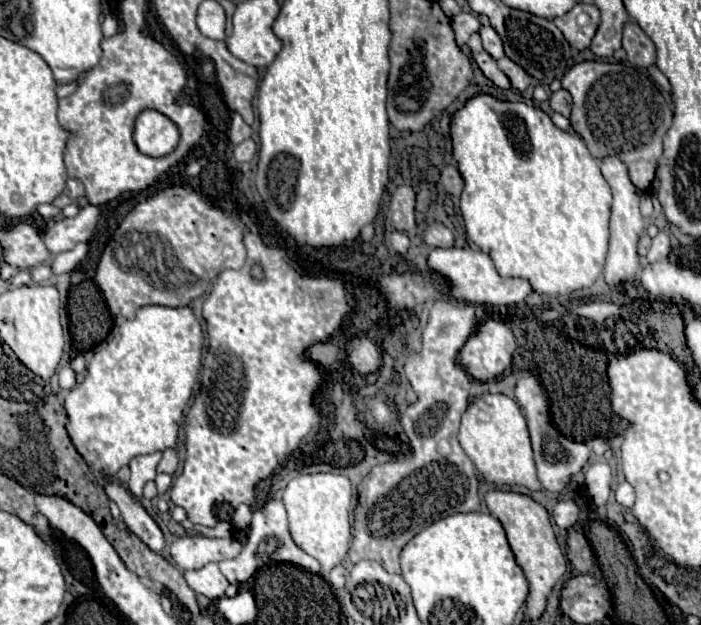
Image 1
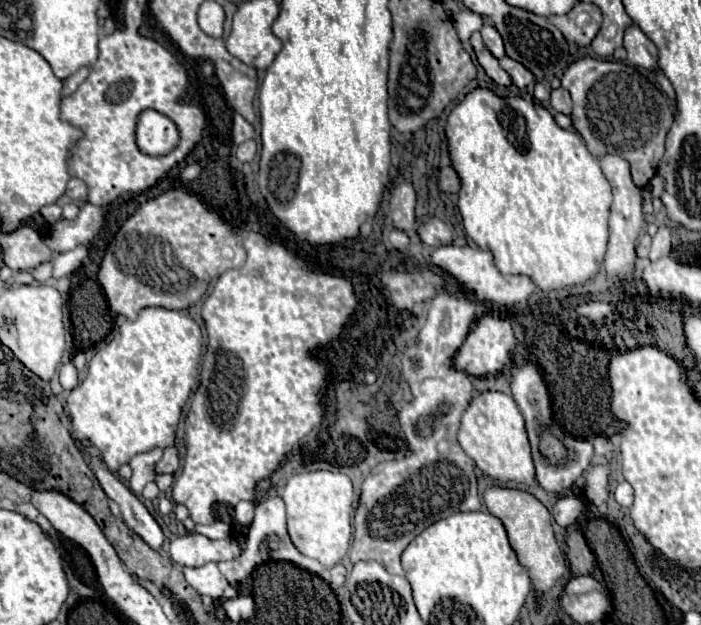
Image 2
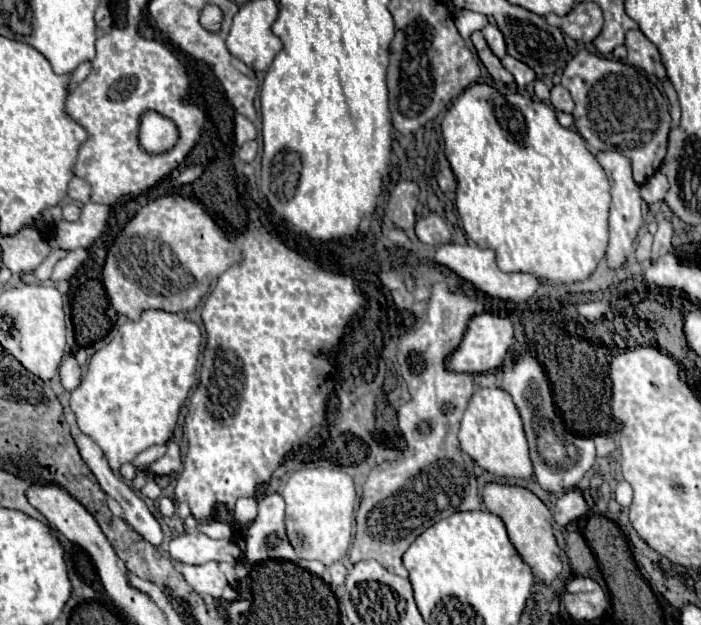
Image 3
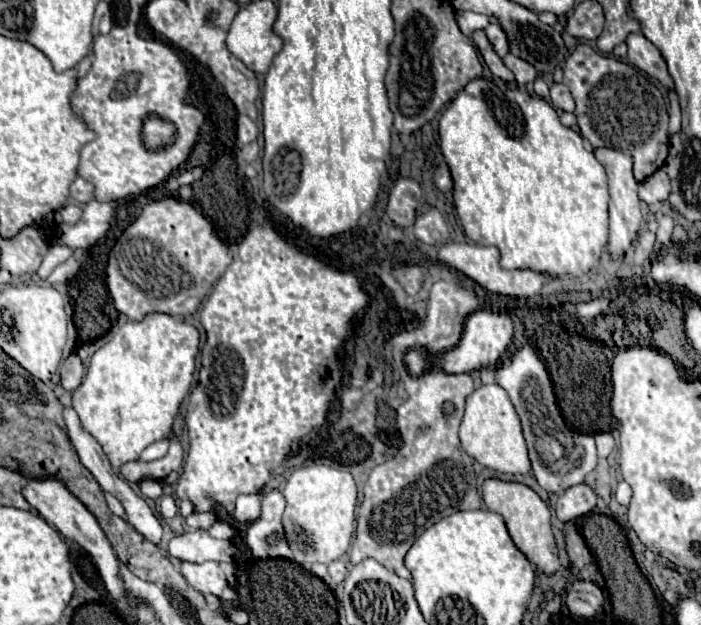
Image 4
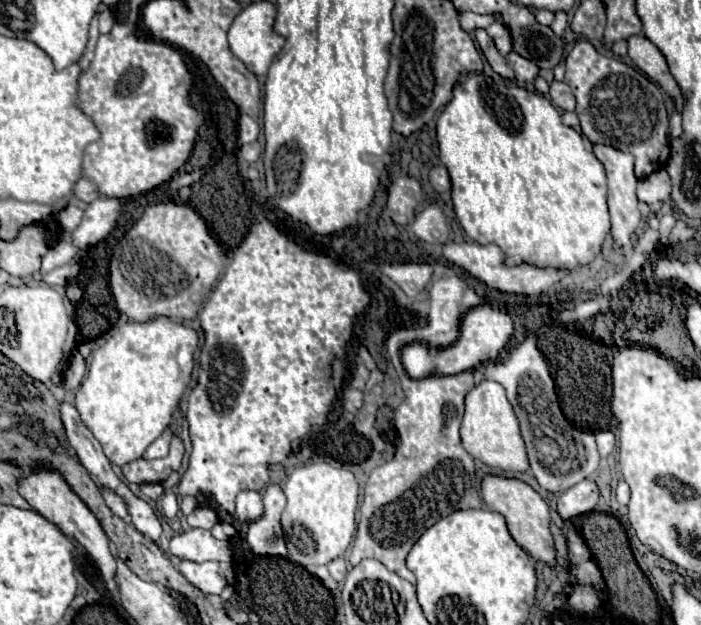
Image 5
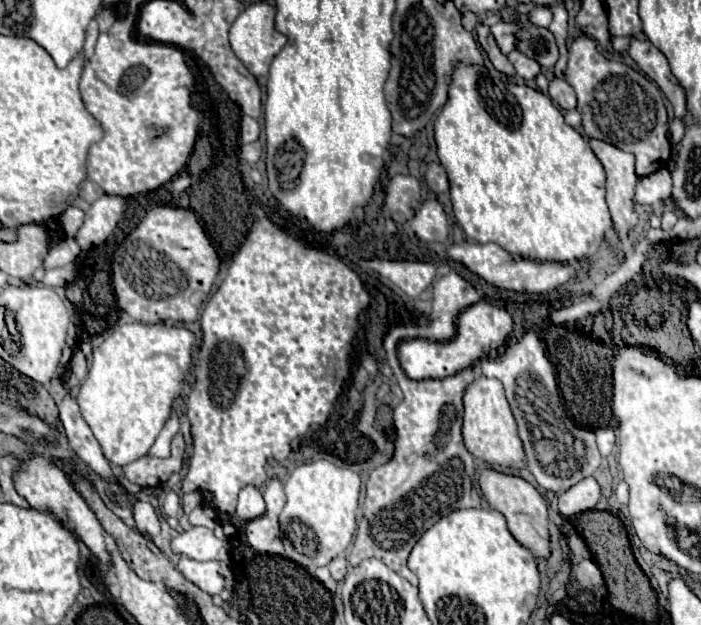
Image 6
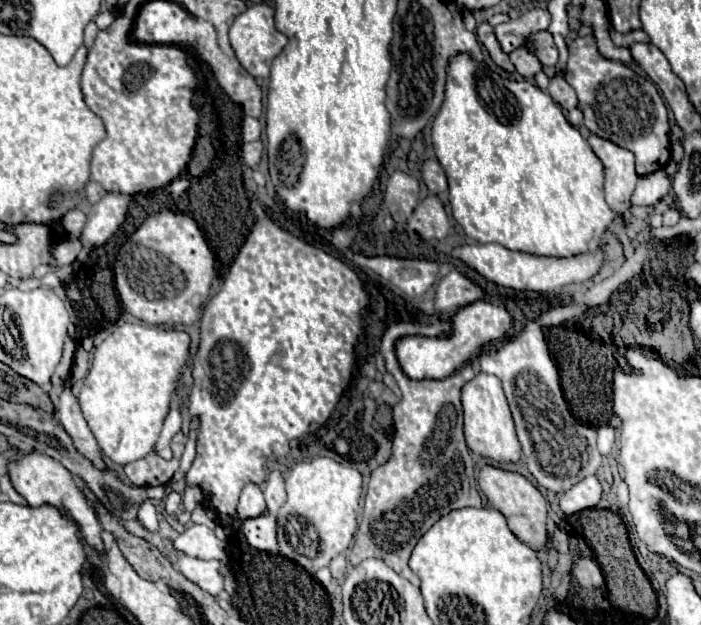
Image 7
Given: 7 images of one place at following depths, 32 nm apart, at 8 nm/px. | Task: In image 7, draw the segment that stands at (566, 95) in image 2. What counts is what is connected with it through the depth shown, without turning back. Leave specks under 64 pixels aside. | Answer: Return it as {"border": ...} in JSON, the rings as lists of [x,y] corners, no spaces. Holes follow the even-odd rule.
{"border":[[[554,76],[554,78],[550,80],[548,94],[550,94],[552,100],[554,100],[560,108],[564,108],[564,110],[572,110],[572,108],[576,108],[576,104],[578,104],[574,88],[572,88],[562,76]]]}

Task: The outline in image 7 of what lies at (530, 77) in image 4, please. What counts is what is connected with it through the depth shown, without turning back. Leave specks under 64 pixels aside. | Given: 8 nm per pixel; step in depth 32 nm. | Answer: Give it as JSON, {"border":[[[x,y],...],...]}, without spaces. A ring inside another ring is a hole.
{"border":[[[516,48],[514,52],[510,52],[510,60],[512,60],[516,72],[520,76],[524,76],[526,80],[532,80],[542,70],[540,60],[536,56],[532,56],[526,48]]]}

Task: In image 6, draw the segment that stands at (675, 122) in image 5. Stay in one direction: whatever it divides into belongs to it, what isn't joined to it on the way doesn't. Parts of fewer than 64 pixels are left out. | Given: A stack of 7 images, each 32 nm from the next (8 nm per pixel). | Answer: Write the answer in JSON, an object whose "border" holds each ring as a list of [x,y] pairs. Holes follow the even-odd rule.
{"border":[[[676,117],[669,124],[671,143],[680,142],[685,134],[685,127],[682,121]]]}

